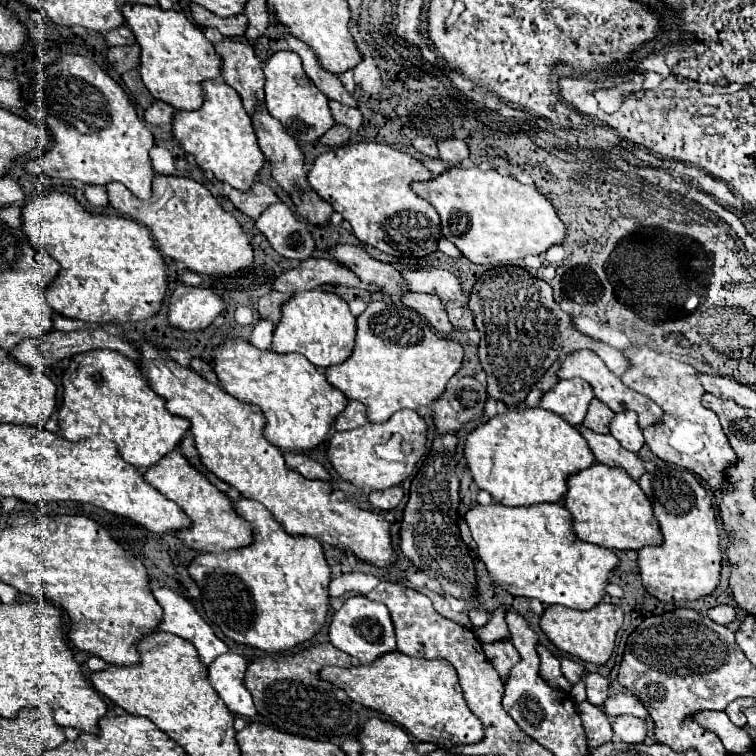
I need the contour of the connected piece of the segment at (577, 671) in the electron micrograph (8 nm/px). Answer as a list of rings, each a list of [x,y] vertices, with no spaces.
[[[561,658],[561,670],[563,670],[565,678],[571,684],[575,684],[581,678],[581,674],[583,674],[583,664],[575,662],[575,660],[569,660],[569,658]]]

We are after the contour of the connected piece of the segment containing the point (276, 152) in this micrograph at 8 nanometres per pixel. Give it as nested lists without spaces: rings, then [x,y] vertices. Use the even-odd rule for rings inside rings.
[[[259,106],[253,116],[253,128],[261,152],[271,164],[273,180],[289,194],[309,190],[307,174],[303,170],[303,152],[285,128],[269,116],[265,106]]]

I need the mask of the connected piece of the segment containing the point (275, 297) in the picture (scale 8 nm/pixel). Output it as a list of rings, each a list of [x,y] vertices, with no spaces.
[[[269,292],[267,296],[261,296],[257,302],[257,316],[277,324],[281,318],[281,304],[287,298],[289,298],[289,294],[281,294],[281,292]]]

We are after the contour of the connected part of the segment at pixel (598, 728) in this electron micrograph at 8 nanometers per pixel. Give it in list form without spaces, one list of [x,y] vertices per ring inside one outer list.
[[[585,700],[585,702],[577,704],[577,712],[583,720],[583,728],[585,728],[585,734],[587,734],[589,748],[597,748],[599,744],[605,744],[605,742],[611,740],[611,736],[613,736],[611,722],[599,706],[593,706]]]

